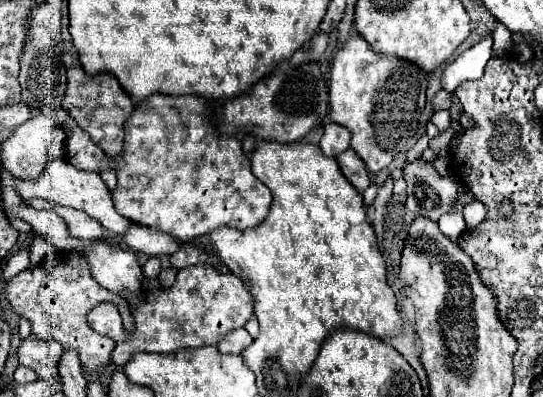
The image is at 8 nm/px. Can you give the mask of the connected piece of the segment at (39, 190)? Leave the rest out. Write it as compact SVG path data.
M50 160L48 168L46 168L46 174L38 176L36 180L20 180L16 178L16 190L20 194L20 198L24 198L24 202L30 202L34 198L42 198L46 202L52 202L52 204L60 204L60 206L70 206L70 208L76 208L76 210L82 210L86 212L88 216L96 218L106 230L110 230L114 236L122 236L126 234L126 230L130 228L130 220L122 218L116 210L114 210L114 204L112 204L112 198L110 198L110 192L106 188L106 184L102 182L100 174L96 172L82 172L82 170L76 170L70 162L66 160Z

